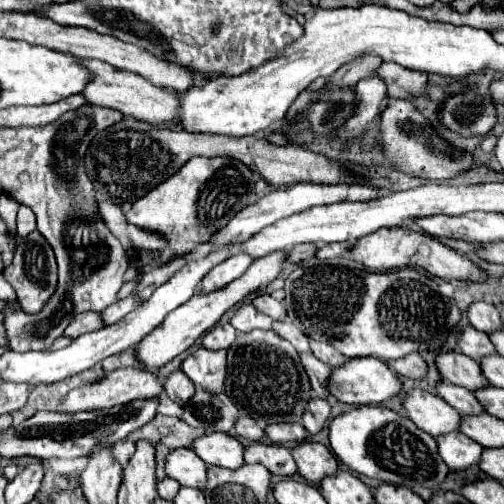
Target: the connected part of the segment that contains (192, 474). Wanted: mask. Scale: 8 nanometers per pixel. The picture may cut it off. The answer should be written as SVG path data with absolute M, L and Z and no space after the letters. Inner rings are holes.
M175 449L167 457L167 475L177 479L183 487L203 489L207 483L207 463L191 449Z

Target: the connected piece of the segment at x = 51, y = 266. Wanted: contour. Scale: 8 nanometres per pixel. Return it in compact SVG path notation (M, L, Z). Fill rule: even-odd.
M39 231L29 233L25 239L21 239L17 243L15 257L13 257L11 265L3 269L3 275L15 289L23 311L27 311L29 315L35 315L35 311L43 309L43 303L47 303L47 299L51 299L51 295L55 293L55 287L57 287L57 263L55 263L51 245L43 239L43 235Z

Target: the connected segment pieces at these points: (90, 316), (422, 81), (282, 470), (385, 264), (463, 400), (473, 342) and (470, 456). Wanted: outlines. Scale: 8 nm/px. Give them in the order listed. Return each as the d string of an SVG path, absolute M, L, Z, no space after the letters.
M79 313L73 317L73 321L69 323L69 327L65 329L63 335L69 339L75 339L83 333L89 333L89 331L95 331L101 327L103 327L103 321L101 321L99 313Z
M381 63L379 75L387 81L388 94L400 97L405 93L411 95L425 95L427 93L427 73L411 71L399 67L397 63Z
M265 443L251 445L245 449L245 461L247 463L261 463L273 475L291 477L297 473L295 459L293 459L291 451L281 447L281 445L265 445Z
M383 227L365 239L359 239L355 247L351 249L351 257L359 263L363 263L369 269L375 271L393 271L393 269L403 269L403 267L423 267L427 273L443 279L457 279L457 281L473 281L473 283L483 283L487 279L487 273L477 267L467 255L461 255L453 251L451 247L443 245L439 239L431 235L421 235L405 227Z
M441 381L437 385L437 393L441 399L445 399L453 409L457 409L461 415L481 415L483 405L477 403L475 395L471 391L467 391L465 387L459 385L451 385L447 381Z
M471 325L463 327L461 339L459 339L459 347L461 347L461 351L463 351L467 357L471 357L471 359L477 361L477 363L479 363L479 359L483 359L485 355L493 355L493 353L495 353L495 347L491 347L489 335L477 331L477 329L471 327Z
M461 431L437 437L437 445L439 445L439 455L453 471L479 465L483 453L483 447L479 447L479 443L475 443L473 439L467 439L467 435L463 435Z

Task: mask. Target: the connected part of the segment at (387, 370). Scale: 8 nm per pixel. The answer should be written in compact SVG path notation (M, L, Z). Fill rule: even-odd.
M361 357L351 359L347 365L337 367L329 379L329 391L337 401L351 403L351 405L379 405L393 397L397 397L403 389L403 383L391 367L387 367L385 361L375 357Z

